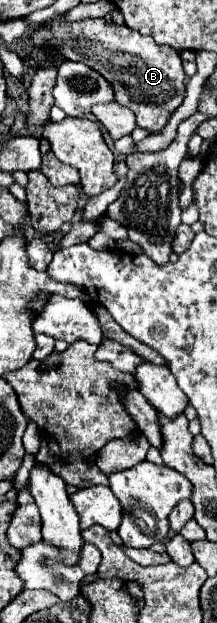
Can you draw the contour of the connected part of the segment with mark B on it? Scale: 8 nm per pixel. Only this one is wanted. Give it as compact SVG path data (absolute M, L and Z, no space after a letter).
M54 17L46 21L46 27L36 29L30 39L36 45L52 45L52 49L64 59L80 61L96 69L114 87L116 101L132 109L136 123L152 133L162 131L172 111L186 95L180 55L174 49L168 49L168 45L156 45L152 37L144 37L128 27L120 27L104 19L66 23L60 17Z

